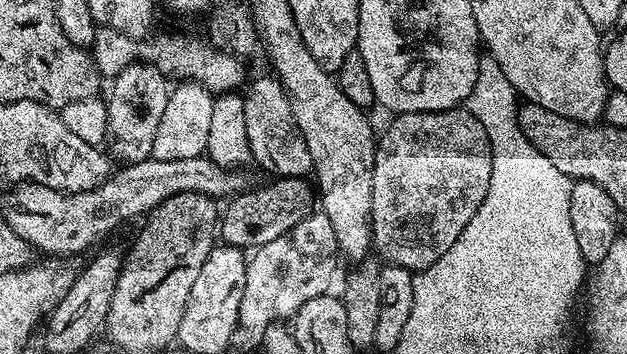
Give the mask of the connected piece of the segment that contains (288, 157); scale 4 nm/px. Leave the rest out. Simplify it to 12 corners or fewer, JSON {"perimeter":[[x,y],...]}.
{"perimeter":[[274,75],[248,83],[254,163],[306,177],[309,146]]}

